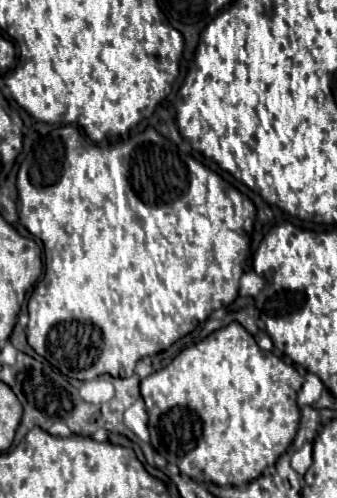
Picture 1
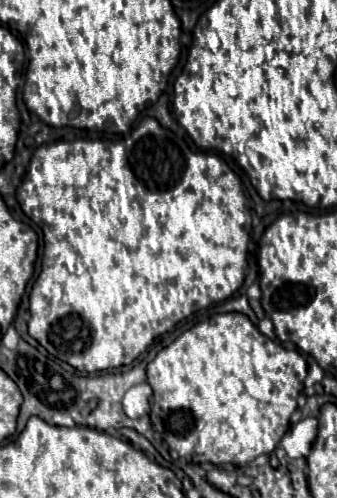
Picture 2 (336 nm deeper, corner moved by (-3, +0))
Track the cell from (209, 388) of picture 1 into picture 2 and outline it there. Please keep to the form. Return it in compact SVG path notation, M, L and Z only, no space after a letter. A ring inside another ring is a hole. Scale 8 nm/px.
M228 312L228 314L216 314L214 318L200 322L196 326L192 326L190 330L182 332L170 346L162 348L158 352L158 356L148 364L148 384L154 390L154 402L152 402L152 410L150 410L150 420L154 430L164 438L164 442L178 452L180 458L194 462L194 464L234 464L234 466L246 466L248 462L252 462L254 458L258 458L260 454L270 454L280 438L284 436L284 432L290 426L290 418L292 412L296 410L296 398L300 394L300 390L304 388L304 378L306 378L306 360L300 356L300 352L296 350L286 350L284 346L272 342L270 338L266 338L252 322L246 314L240 312Z

